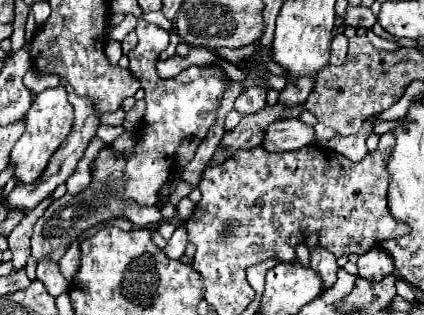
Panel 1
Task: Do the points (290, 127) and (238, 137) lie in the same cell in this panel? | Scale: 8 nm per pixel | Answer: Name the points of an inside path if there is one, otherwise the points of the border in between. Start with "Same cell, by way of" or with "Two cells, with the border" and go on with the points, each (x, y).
Two cells, with the border (260, 147), (261, 142), (263, 141), (265, 130), (269, 127), (269, 124), (272, 124), (273, 122), (276, 122), (280, 119), (298, 118)

